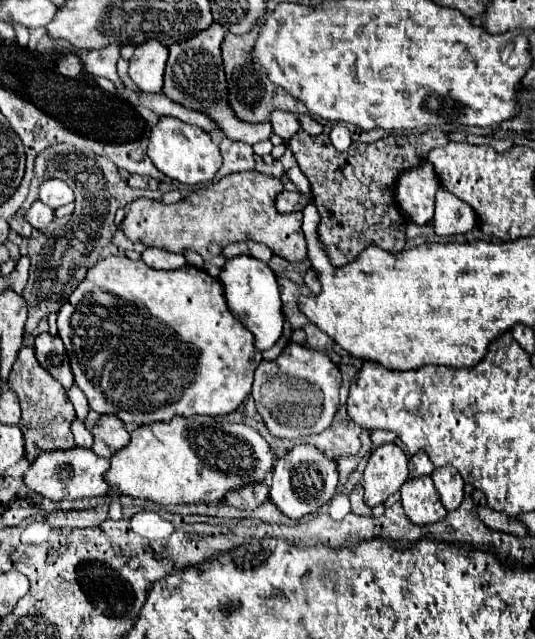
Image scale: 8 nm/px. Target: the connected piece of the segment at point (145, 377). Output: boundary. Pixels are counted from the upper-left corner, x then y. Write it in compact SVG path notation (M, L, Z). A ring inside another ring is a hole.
M108 256L100 260L94 268L88 270L84 282L68 296L68 300L62 304L58 312L58 334L66 346L66 352L70 356L70 366L74 372L74 382L76 386L86 394L88 404L94 412L98 414L114 414L118 416L124 424L152 424L152 422L170 422L174 416L220 416L220 414L230 414L234 412L250 394L252 390L252 378L254 370L260 364L260 352L252 346L252 334L228 312L226 298L224 298L224 288L222 282L212 278L206 270L184 264L182 268L176 270L156 270L146 266L142 260L130 260L126 256Z

